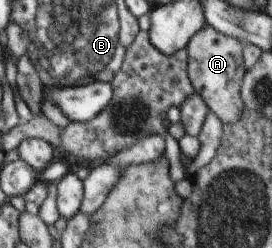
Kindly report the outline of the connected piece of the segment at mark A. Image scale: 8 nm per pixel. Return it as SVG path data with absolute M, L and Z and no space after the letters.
M205 25L187 43L188 79L196 93L201 95L208 109L219 117L221 123L235 123L239 115L245 111L243 99L240 97L243 75L246 73L243 60L243 45L239 40Z

